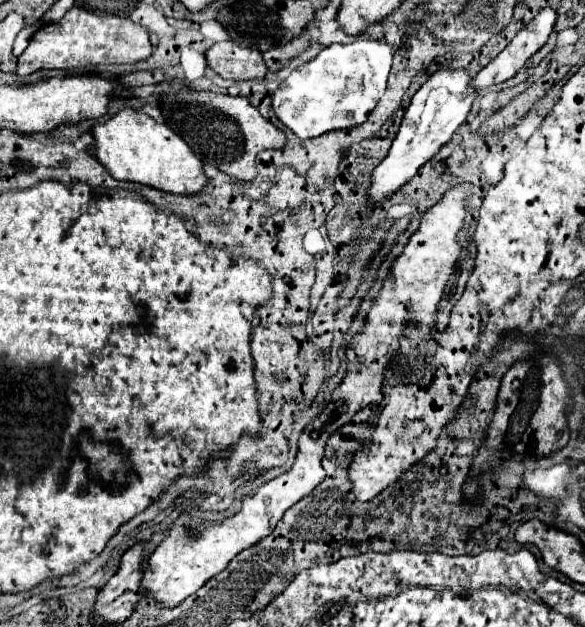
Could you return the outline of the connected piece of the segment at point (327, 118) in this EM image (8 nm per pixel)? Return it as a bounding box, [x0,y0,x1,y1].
[273,40,393,138]

